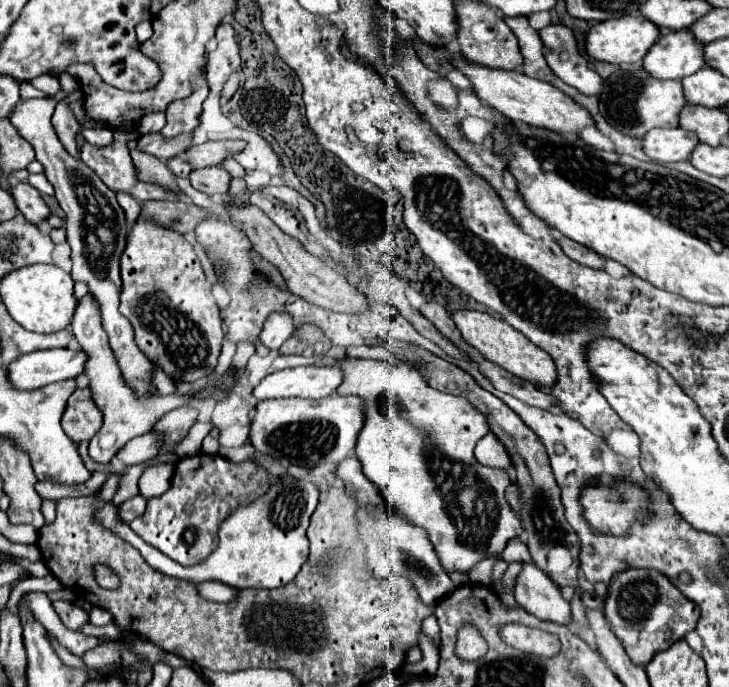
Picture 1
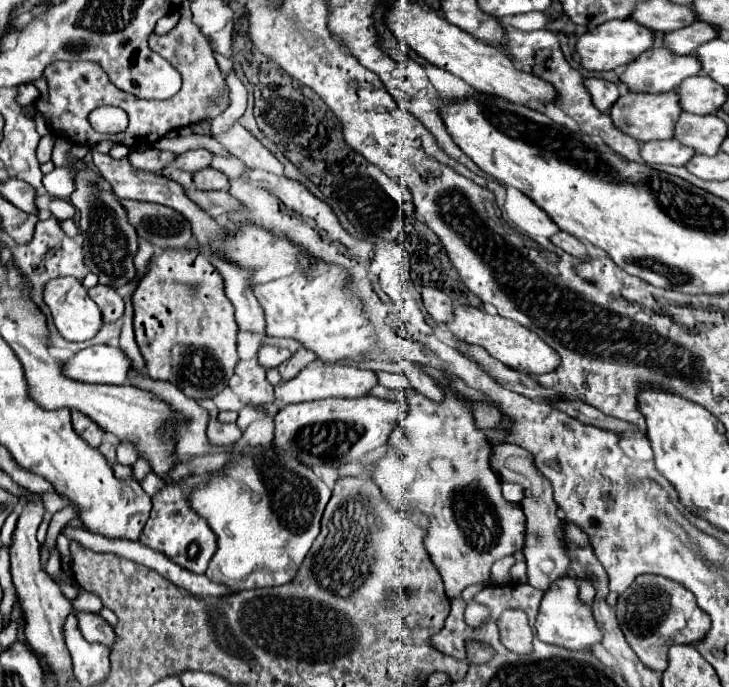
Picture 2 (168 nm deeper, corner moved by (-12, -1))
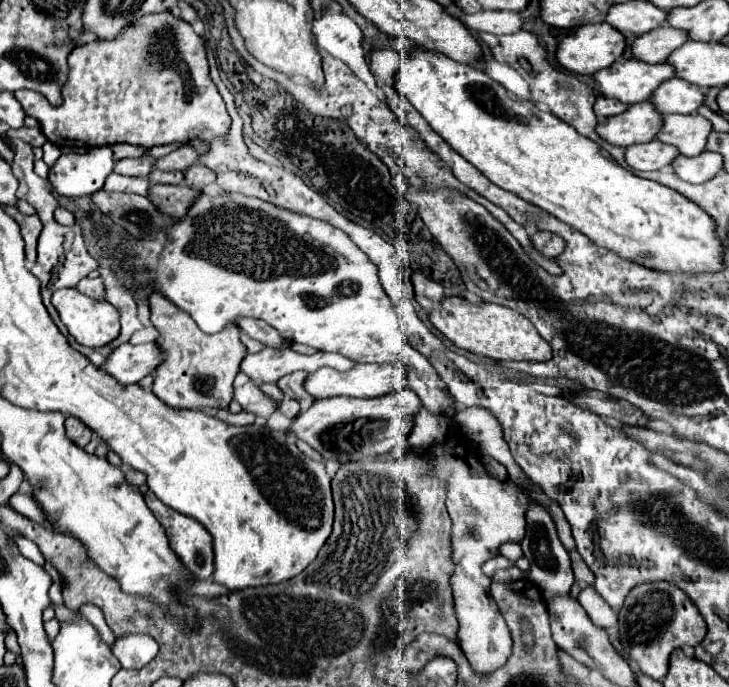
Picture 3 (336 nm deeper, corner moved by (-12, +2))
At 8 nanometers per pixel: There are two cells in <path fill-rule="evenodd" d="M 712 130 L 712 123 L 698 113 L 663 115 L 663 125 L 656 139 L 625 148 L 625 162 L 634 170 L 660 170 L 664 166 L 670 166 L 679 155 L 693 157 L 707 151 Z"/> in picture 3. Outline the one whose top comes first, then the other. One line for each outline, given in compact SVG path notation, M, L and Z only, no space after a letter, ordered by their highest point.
M698 113L668 114L663 115L663 125L656 139L661 140L665 144L672 144L672 146L678 148L680 155L693 157L707 151L707 142L712 130L712 123Z
M657 139L628 146L625 152L625 162L634 170L660 170L664 166L670 166L680 155L678 148Z

